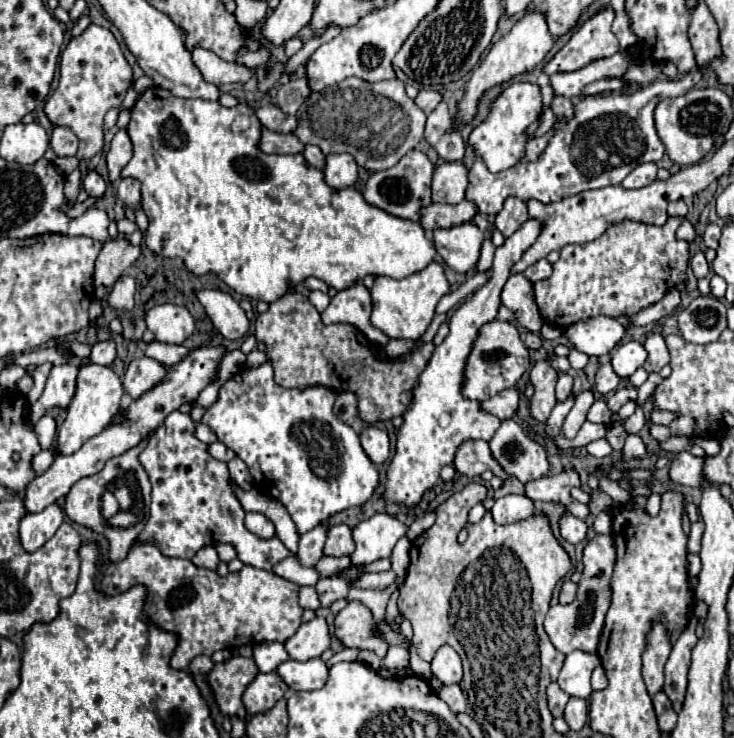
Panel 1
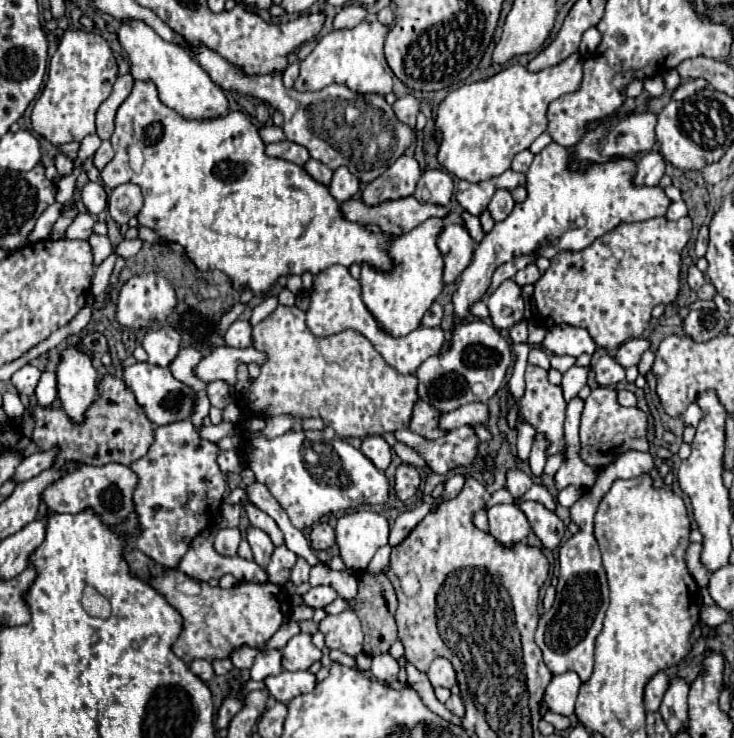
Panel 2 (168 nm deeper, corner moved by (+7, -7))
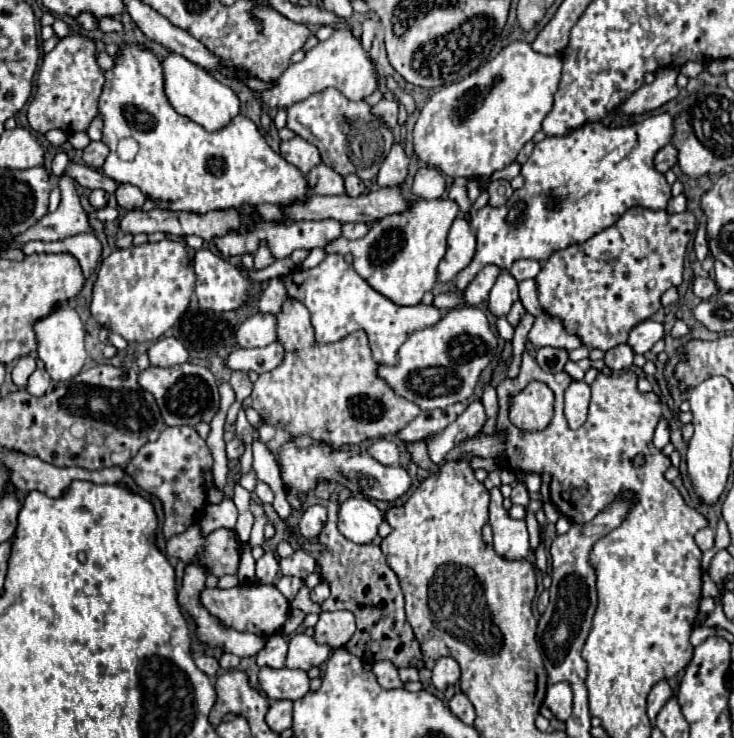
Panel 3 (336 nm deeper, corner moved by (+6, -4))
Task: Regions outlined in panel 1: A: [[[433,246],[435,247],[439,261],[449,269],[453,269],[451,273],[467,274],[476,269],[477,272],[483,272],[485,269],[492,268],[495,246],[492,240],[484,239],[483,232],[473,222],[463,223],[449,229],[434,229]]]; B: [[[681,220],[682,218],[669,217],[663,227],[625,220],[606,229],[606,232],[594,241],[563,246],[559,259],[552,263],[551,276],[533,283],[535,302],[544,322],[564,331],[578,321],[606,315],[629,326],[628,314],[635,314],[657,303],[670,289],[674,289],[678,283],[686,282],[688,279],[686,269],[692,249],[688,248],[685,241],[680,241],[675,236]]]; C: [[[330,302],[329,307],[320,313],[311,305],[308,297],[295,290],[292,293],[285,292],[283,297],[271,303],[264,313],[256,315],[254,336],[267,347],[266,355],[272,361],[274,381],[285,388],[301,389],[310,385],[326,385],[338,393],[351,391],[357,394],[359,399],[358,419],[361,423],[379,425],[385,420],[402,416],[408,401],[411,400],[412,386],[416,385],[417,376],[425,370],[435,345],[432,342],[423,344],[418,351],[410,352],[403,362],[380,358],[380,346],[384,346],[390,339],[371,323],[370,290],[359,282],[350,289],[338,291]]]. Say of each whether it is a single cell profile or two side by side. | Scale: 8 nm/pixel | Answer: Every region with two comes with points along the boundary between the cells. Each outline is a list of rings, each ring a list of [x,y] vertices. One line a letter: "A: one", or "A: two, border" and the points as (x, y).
A: two, border (485, 239), (480, 246), (480, 254), (475, 268)
B: one
C: two, border (320, 313), (320, 318), (326, 324), (336, 322), (352, 324), (369, 340), (379, 346)

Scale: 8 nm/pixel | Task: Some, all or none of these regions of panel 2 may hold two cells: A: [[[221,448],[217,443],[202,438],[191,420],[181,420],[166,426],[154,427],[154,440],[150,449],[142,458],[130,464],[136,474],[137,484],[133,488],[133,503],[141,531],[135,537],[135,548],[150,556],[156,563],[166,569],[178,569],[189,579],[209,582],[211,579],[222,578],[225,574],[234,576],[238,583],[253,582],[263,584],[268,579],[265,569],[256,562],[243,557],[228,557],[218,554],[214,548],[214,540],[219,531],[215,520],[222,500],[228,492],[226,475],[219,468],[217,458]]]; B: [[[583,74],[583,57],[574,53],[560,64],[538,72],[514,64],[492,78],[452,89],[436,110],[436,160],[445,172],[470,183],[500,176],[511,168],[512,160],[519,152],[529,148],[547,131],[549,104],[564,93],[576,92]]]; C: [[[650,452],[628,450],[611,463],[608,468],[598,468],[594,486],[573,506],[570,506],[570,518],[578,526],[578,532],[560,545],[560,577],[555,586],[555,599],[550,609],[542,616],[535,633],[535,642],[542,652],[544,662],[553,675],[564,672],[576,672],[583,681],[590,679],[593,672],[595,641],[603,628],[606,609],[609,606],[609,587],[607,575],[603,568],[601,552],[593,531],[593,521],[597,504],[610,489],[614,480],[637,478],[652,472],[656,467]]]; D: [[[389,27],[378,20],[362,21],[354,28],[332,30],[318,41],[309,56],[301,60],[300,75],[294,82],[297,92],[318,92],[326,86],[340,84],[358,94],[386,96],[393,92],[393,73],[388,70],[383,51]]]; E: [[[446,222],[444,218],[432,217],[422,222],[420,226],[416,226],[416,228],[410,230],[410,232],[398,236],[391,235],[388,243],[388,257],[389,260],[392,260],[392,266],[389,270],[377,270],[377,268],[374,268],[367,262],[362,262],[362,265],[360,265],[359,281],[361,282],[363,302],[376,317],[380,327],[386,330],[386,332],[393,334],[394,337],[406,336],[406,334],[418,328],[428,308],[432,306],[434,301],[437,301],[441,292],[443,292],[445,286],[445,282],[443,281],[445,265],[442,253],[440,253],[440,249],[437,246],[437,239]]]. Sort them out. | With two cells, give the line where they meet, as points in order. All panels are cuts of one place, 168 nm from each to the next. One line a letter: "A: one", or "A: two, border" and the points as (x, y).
A: two, border (215, 524), (205, 527), (191, 540), (187, 550), (179, 560), (177, 568)
B: one
C: one
D: one
E: one

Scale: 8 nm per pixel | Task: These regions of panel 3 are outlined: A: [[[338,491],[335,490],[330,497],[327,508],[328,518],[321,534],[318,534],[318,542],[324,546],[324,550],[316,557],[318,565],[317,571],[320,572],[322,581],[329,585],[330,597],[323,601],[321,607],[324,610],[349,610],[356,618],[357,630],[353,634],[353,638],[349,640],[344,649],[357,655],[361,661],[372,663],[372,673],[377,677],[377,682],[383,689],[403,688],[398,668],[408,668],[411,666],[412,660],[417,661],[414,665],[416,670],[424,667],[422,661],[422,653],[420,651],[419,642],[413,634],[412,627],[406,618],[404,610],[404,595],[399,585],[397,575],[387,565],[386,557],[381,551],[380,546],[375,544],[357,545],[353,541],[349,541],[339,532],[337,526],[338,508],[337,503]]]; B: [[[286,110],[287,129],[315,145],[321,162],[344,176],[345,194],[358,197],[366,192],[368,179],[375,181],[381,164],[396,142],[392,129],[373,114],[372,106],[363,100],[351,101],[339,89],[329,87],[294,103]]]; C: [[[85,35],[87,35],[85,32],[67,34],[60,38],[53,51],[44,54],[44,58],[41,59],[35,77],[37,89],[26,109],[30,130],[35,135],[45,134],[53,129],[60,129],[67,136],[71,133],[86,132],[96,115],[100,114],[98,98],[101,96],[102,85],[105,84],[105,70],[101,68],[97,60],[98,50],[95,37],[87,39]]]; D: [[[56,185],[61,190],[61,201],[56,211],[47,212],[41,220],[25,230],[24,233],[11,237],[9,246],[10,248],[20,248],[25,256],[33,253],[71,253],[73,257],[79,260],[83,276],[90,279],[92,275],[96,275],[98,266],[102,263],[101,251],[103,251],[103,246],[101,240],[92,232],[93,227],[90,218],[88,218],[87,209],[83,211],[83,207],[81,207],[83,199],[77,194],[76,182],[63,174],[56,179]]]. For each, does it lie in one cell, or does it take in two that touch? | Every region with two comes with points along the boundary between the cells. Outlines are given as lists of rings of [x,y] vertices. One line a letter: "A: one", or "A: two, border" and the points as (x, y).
A: two, border (372, 664), (386, 659), (398, 667)
B: two, border (344, 176), (353, 172), (366, 183)
C: one
D: two, border (91, 232), (79, 232), (54, 241), (27, 240), (20, 248)

